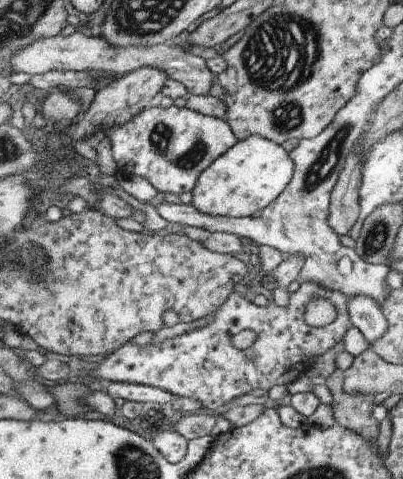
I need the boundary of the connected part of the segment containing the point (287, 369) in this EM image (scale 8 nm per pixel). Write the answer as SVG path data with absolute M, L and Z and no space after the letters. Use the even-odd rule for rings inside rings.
M306 281L290 294L288 306L269 302L267 306L260 307L238 287L216 311L215 319L207 327L166 340L161 345L138 347L127 342L111 355L105 355L98 370L90 376L99 378L103 383L127 382L161 388L174 396L199 401L202 405L200 411L211 413L253 389L269 391L272 386L287 385L306 374L310 365L335 347L352 326L346 299L340 291ZM315 296L326 297L336 305L338 316L329 325L310 326L304 319L305 306ZM243 330L255 330L258 338L249 349L238 350L232 346L231 338Z

